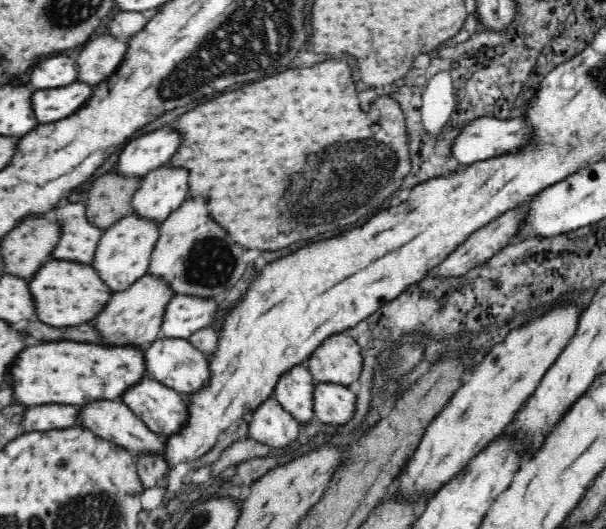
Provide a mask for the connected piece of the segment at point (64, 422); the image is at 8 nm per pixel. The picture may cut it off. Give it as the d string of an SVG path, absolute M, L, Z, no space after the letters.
M39 405L25 413L21 427L25 433L73 427L77 423L77 409L73 405Z

